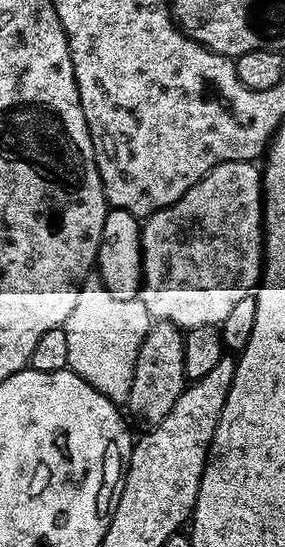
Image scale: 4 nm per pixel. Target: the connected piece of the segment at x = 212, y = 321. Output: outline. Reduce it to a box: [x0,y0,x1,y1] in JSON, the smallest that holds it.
[138,161,264,331]

